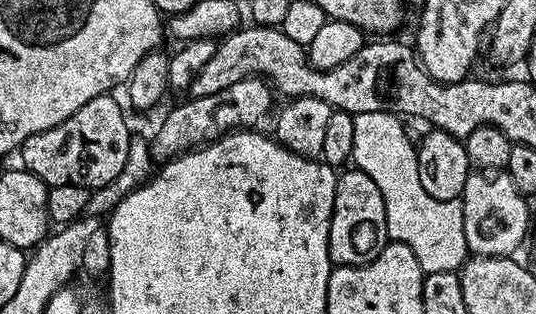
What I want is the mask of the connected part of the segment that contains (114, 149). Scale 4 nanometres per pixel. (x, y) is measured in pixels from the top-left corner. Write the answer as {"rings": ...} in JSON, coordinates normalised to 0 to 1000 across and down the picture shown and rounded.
{"rings":[[[207,296],[174,309],[174,322],[151,334],[136,373],[114,385],[114,398],[62,424],[39,471],[41,529],[90,599],[106,589],[151,589],[164,602],[203,592],[235,538],[237,490],[244,481],[244,417],[229,369],[231,331],[222,331],[215,309]]]}

